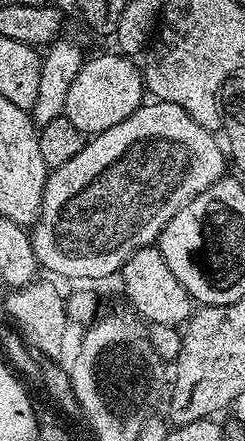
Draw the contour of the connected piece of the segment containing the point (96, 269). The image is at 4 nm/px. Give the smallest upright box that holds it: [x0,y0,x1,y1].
[29,101,227,281]

